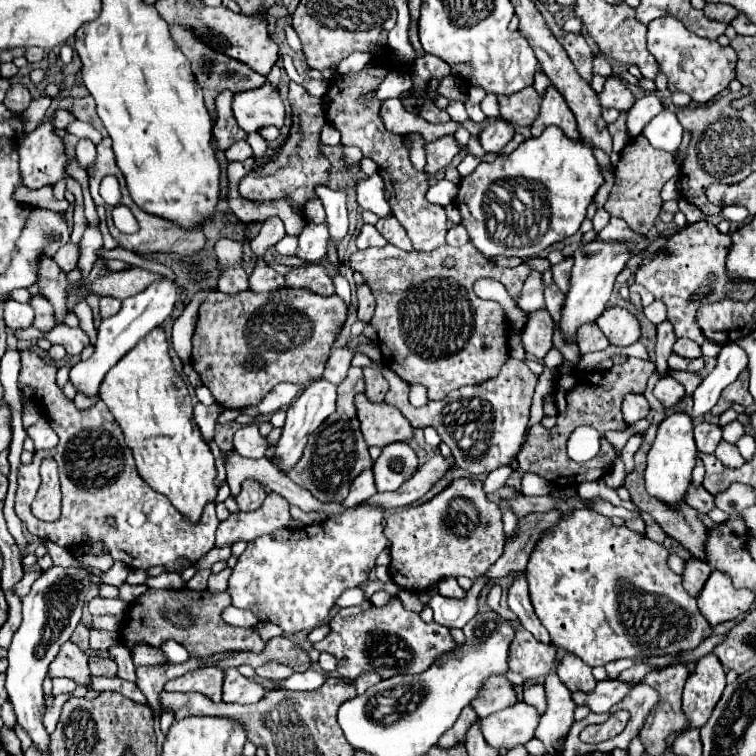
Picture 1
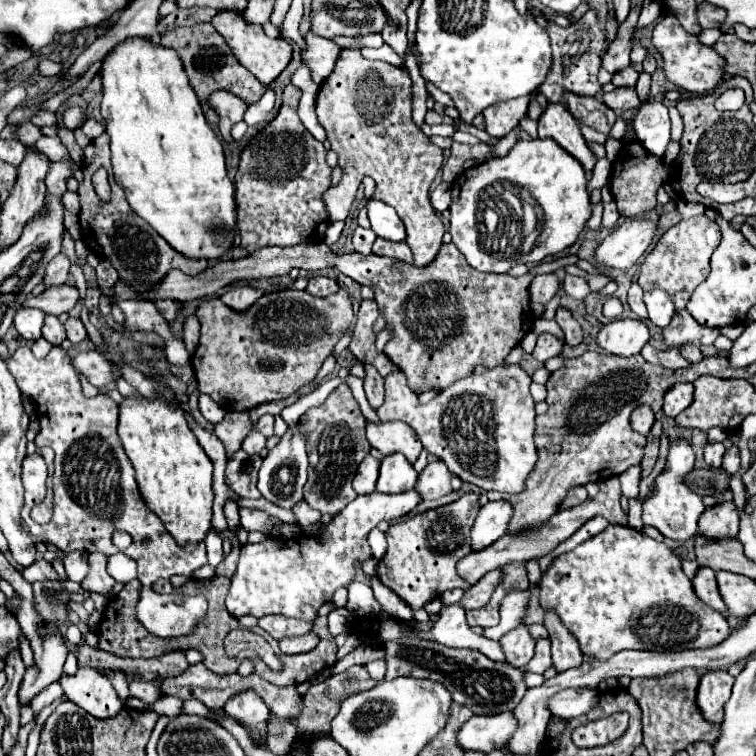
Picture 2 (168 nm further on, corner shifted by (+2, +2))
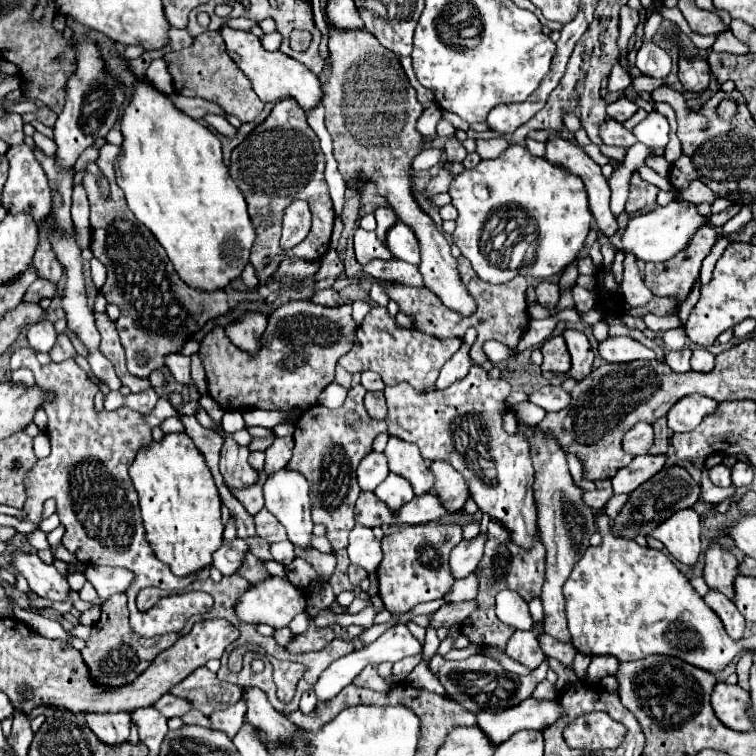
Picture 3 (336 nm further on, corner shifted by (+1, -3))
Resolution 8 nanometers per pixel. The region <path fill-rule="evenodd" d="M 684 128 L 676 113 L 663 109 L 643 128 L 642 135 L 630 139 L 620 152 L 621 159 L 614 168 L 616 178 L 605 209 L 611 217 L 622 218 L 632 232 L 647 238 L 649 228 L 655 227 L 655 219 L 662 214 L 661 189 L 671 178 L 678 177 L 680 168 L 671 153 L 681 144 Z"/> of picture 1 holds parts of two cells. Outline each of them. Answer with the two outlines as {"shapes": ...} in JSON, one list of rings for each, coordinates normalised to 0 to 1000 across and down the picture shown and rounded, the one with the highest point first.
{"shapes":[[[[877,144],[853,165],[849,180],[853,180],[865,196],[889,202],[898,196],[905,175],[894,149]]],[[[853,180],[833,184],[820,201],[821,210],[812,222],[815,235],[800,276],[808,287],[823,288],[836,307],[856,315],[858,302],[866,300],[866,290],[876,283],[874,250],[888,235],[897,234],[899,222],[886,201],[865,196]]]]}

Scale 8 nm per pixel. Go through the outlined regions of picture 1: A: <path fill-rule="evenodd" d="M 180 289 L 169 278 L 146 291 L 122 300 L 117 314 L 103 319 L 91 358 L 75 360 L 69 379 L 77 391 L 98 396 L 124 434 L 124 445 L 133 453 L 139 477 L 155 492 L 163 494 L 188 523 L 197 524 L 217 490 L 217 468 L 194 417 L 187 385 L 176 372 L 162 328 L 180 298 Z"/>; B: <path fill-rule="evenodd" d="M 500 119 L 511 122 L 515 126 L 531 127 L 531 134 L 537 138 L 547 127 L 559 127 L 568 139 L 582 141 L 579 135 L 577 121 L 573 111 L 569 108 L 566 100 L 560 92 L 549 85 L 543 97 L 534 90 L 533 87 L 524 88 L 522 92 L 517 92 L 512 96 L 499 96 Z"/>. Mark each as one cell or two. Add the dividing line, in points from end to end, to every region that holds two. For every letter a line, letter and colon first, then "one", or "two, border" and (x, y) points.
A: two, border (160, 327), (151, 329), (122, 356), (102, 378), (98, 387), (98, 395)
B: two, border (542, 97), (539, 102), (539, 113), (529, 126)

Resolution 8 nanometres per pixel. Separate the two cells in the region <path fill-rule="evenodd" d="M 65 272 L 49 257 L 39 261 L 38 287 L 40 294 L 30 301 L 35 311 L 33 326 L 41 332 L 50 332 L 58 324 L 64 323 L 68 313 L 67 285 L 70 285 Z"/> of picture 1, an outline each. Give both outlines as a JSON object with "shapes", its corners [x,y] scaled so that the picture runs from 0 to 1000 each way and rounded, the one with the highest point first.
{"shapes":[[[[65,340],[52,345],[50,380],[53,390],[66,399],[73,410],[73,422],[77,429],[85,427],[90,414],[89,377],[93,377],[86,360],[79,358],[75,348]]],[[[49,389],[40,398],[46,411],[44,431],[54,439],[66,439],[69,434],[77,430],[73,422],[73,410],[57,390]]]]}

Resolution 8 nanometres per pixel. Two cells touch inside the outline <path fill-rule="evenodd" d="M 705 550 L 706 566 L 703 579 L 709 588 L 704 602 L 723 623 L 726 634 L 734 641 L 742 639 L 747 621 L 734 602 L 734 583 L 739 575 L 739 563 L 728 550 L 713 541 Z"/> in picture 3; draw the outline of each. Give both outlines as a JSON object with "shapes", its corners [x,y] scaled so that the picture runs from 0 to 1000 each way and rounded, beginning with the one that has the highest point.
{"shapes":[[[[943,716],[933,728],[934,749],[930,766],[938,780],[944,780],[959,787],[971,796],[971,771],[978,761],[978,745],[963,728],[952,722],[952,716]]],[[[938,780],[937,786],[930,791],[934,800],[955,821],[960,839],[971,848],[980,847],[988,821],[983,817],[979,807],[974,804],[972,798],[966,795],[959,787],[955,787],[955,784],[944,780]]]]}

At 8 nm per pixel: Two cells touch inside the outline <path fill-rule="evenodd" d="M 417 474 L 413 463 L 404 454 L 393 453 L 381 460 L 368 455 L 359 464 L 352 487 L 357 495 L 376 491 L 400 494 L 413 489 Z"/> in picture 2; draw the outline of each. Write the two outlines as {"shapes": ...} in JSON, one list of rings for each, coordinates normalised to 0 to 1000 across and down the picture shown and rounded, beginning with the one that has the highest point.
{"shapes":[[[[520,599],[503,608],[503,627],[497,649],[512,653],[529,653],[546,647],[553,626],[534,601]]],[[[491,602],[484,603],[472,620],[466,644],[472,655],[497,651],[497,638],[503,627],[504,610]]]]}

